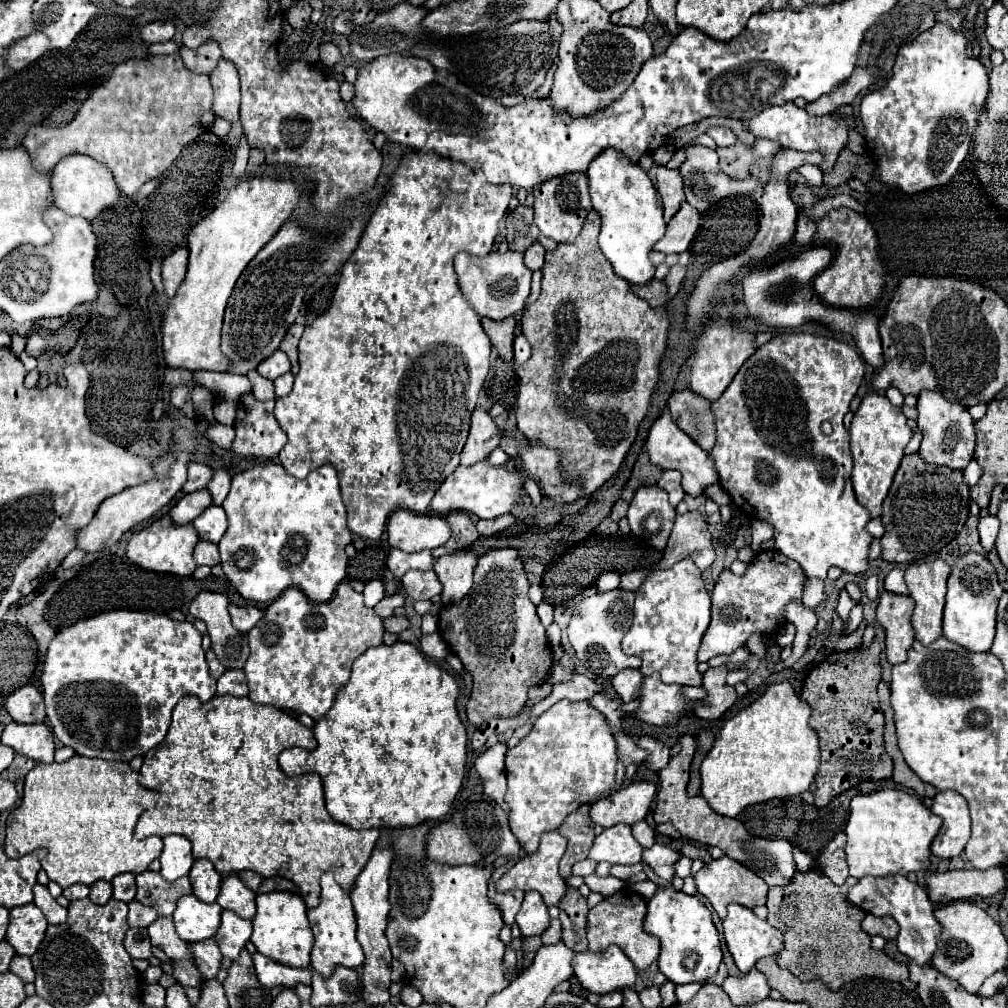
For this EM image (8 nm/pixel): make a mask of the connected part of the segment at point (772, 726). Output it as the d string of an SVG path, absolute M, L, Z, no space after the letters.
M783 682L769 686L761 698L727 720L701 764L701 796L709 806L735 818L745 806L807 792L821 764L819 736L809 724L811 714L813 708L801 702L789 682Z

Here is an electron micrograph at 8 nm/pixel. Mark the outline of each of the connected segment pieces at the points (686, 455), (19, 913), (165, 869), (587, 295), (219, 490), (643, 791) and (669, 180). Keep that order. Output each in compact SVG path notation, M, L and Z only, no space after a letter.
M665 408L663 414L653 422L651 430L649 430L649 436L647 436L647 442L645 442L645 450L649 454L649 460L651 464L659 466L659 468L673 468L673 470L679 470L683 474L683 490L691 496L699 496L707 486L715 484L719 478L717 478L717 472L713 468L713 462L709 462L709 456L707 452L701 450L701 446L697 446L671 418L669 410Z
M25 904L11 910L7 942L19 956L33 956L47 930L47 920L35 904Z
M165 836L161 852L161 874L167 882L175 882L181 876L187 876L193 866L191 842L185 836Z
M591 210L587 220L585 220L585 224L583 224L583 230L581 230L581 234L577 236L575 242L559 244L559 248L555 252L547 252L545 254L541 294L539 294L539 298L533 304L529 304L523 310L523 316L521 316L521 332L529 340L533 352L531 352L531 358L517 372L517 376L519 376L519 402L517 402L517 428L519 428L519 432L529 442L539 442L539 444L543 444L543 446L547 446L551 450L557 450L561 454L559 474L561 474L563 482L579 482L581 490L585 494L593 494L605 480L609 480L619 470L627 450L631 448L631 444L633 444L633 440L637 436L639 422L643 420L643 416L647 412L653 388L657 386L657 380L659 380L657 366L659 366L661 354L663 354L663 350L667 346L667 328L669 328L669 320L667 320L665 308L661 308L661 306L659 306L659 310L651 308L645 300L637 298L631 292L629 282L625 282L623 278L619 278L613 272L613 268L609 266L609 260L603 256L603 252L599 250L599 244L597 244L599 228L601 228L599 214L595 210Z
M215 470L213 472L213 478L209 480L207 484L207 490L213 498L213 504L223 504L227 492L229 492L229 484L231 484L231 476L225 472L225 470Z
M647 780L631 782L631 786L617 790L605 800L597 800L591 804L591 820L603 828L611 828L615 824L635 824L645 818L649 806L655 796L655 784Z
M659 166L657 170L657 192L661 196L665 220L671 220L681 202L685 202L685 192L683 192L683 180L677 170L669 170L665 166Z

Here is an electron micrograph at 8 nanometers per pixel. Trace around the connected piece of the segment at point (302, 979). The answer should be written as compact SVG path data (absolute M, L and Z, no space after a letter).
M259 952L253 954L253 964L255 964L255 972L257 972L259 982L267 988L283 986L283 988L295 990L297 984L310 985L311 983L311 972L307 968L303 968L303 970L289 968L289 966L283 966L283 964L277 964L277 962L265 958Z

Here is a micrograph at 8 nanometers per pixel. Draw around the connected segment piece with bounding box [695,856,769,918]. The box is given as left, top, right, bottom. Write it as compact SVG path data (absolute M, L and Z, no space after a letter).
M723 856L719 860L711 860L709 864L705 864L697 874L695 874L695 884L697 884L697 894L705 896L713 910L719 914L719 918L725 918L725 908L727 904L735 902L735 904L741 904L745 908L755 908L759 904L765 904L767 902L767 884L757 878L757 874L753 874L749 868L733 862L731 858Z

